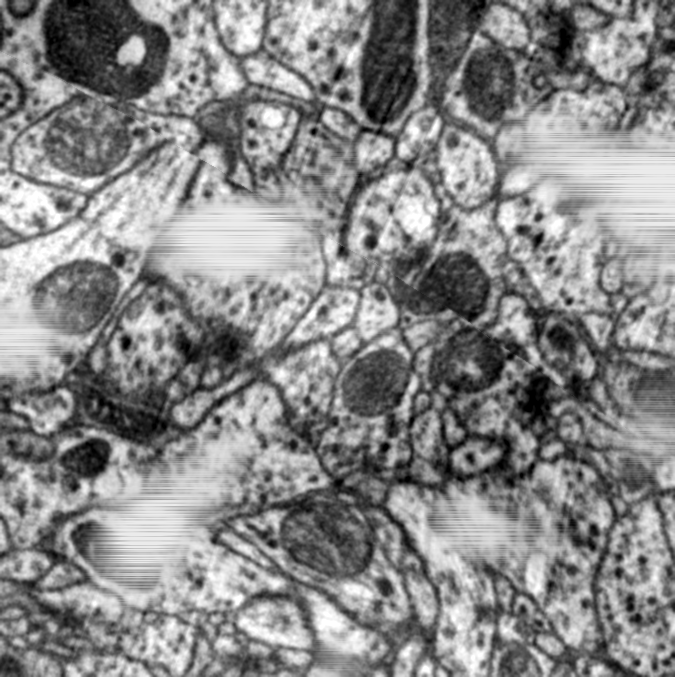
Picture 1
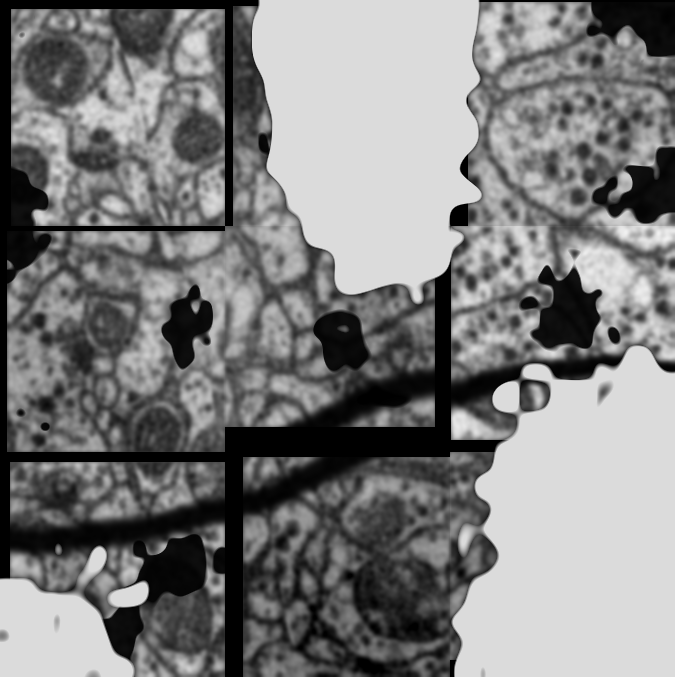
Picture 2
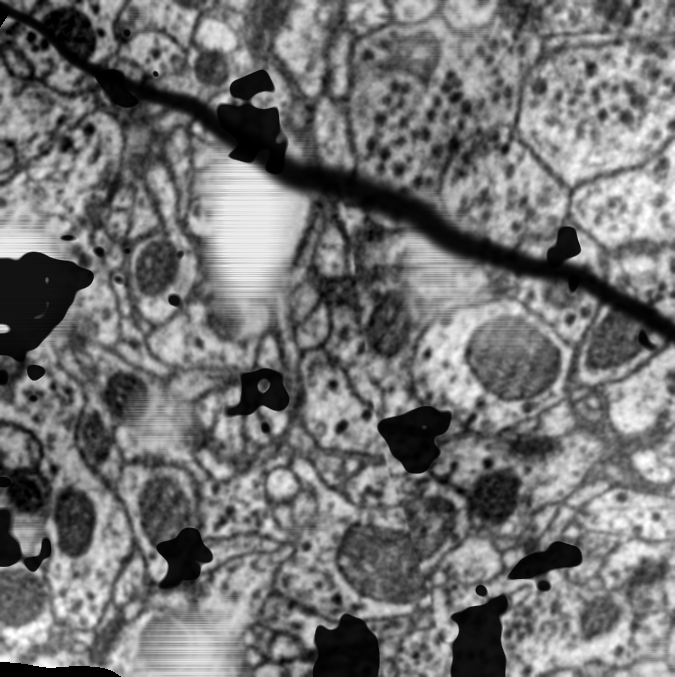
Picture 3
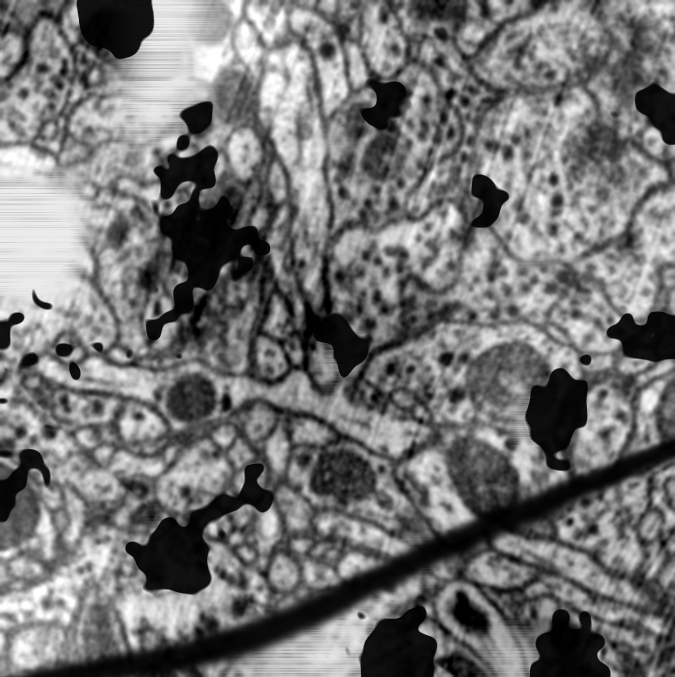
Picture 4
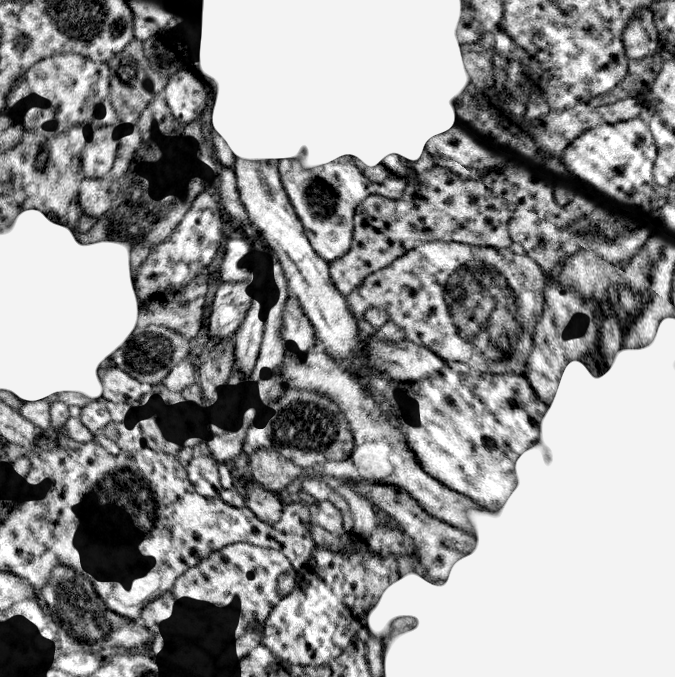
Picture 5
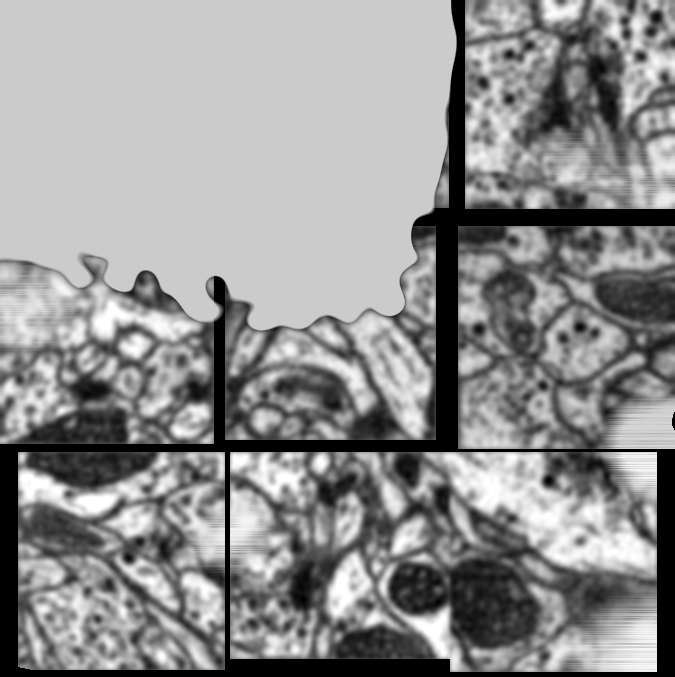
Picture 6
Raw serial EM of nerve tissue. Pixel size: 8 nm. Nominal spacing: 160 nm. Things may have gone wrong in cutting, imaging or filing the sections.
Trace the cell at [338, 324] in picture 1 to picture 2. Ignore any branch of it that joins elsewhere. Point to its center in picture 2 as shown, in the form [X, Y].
[298, 305]

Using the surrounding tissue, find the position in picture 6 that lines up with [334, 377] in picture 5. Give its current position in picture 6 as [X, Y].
[351, 346]

